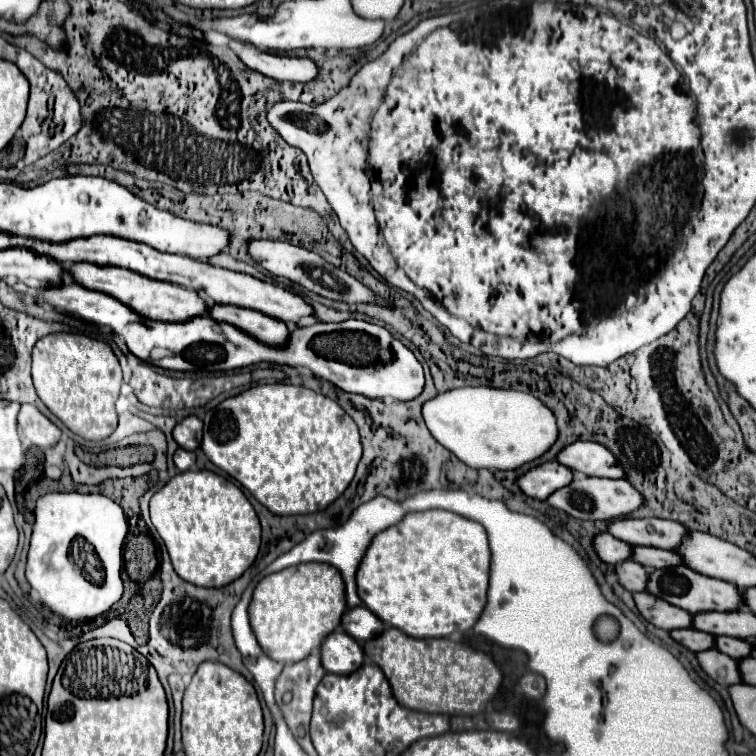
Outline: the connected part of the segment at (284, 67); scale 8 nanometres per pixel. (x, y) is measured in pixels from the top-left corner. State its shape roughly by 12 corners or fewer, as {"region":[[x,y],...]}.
{"region":[[230,42],[248,68],[272,80],[304,84],[318,78],[310,58],[270,54]]}

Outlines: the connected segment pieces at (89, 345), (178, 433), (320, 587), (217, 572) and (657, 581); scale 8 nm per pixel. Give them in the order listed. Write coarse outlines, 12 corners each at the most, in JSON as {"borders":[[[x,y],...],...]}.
{"borders":[[[48,334],[38,398],[74,434],[116,430],[122,384],[106,342]],[[186,416],[174,428],[184,450],[196,450],[202,440],[202,420]],[[298,564],[258,582],[250,624],[278,662],[340,626],[344,580]],[[176,474],[150,518],[178,576],[228,586],[260,550],[238,486]],[[688,566],[650,572],[648,592],[688,610],[734,612],[740,588]]]}

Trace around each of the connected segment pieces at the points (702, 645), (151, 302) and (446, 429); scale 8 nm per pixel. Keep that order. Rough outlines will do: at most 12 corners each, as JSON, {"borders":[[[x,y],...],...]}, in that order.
{"borders":[[[680,628],[672,638],[692,652],[716,648],[714,638],[696,628]],[[76,262],[76,284],[148,320],[184,322],[210,304],[126,268]],[[456,388],[422,408],[470,468],[516,470],[556,442],[534,394]]]}

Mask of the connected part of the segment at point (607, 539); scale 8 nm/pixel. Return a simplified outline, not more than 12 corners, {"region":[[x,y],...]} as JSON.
{"region":[[606,534],[594,538],[600,560],[612,566],[632,558],[632,544]]}

